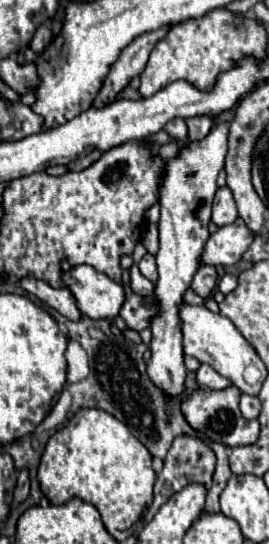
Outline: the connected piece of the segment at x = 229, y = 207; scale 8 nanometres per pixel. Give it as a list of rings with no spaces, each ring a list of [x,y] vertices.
[[[225,186],[225,188],[219,188],[217,194],[215,194],[215,202],[213,202],[213,218],[211,222],[217,224],[217,226],[227,226],[231,222],[235,222],[237,218],[237,210],[235,210],[235,200],[231,198],[231,190]]]

